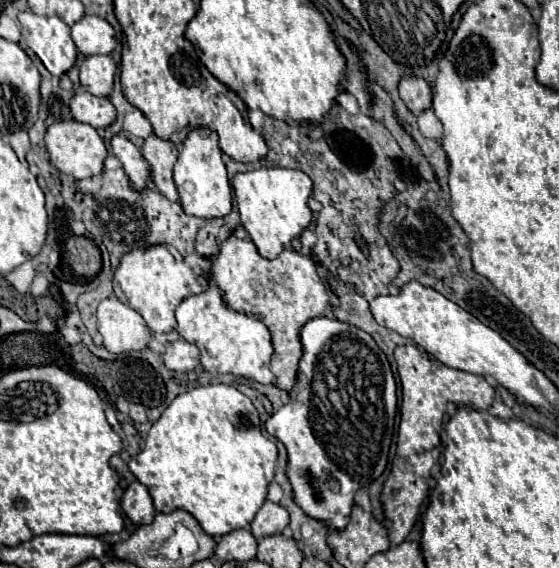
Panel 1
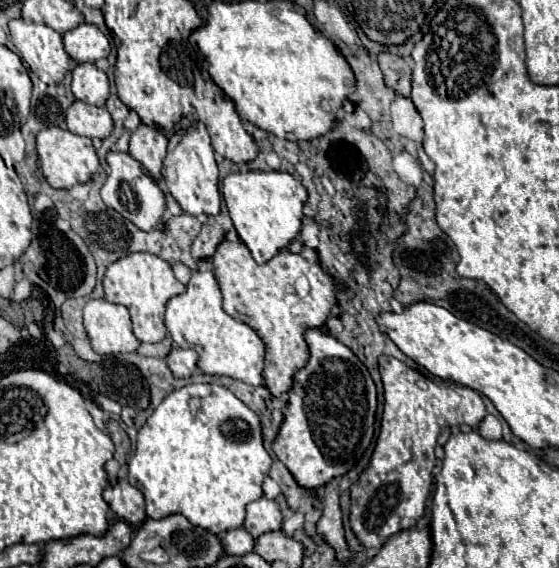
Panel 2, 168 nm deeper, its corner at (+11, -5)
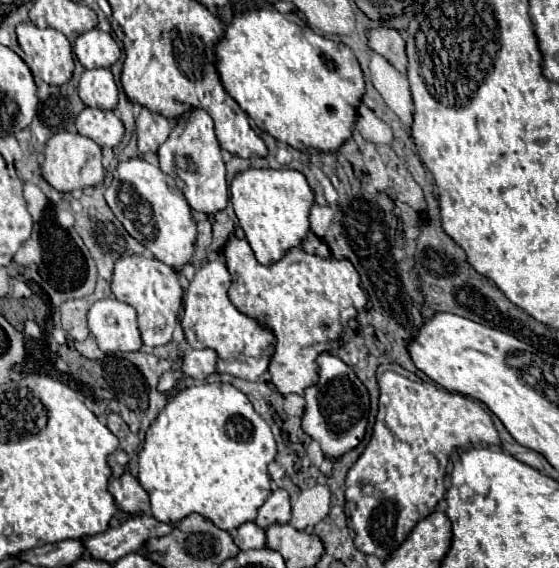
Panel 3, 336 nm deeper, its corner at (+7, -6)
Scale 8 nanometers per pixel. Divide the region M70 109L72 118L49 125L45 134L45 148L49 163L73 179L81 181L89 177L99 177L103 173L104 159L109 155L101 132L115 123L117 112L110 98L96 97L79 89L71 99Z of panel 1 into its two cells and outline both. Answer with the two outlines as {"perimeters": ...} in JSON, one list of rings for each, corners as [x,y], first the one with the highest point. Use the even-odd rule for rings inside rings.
{"perimeters":[[[[83,89],[75,92],[70,109],[75,121],[92,125],[100,132],[115,123],[117,118],[116,108],[110,98],[96,97]]],[[[74,118],[52,123],[45,134],[45,148],[49,156],[49,163],[73,179],[81,181],[89,177],[99,177],[103,173],[104,159],[109,155],[101,132],[92,125],[79,123]]]]}

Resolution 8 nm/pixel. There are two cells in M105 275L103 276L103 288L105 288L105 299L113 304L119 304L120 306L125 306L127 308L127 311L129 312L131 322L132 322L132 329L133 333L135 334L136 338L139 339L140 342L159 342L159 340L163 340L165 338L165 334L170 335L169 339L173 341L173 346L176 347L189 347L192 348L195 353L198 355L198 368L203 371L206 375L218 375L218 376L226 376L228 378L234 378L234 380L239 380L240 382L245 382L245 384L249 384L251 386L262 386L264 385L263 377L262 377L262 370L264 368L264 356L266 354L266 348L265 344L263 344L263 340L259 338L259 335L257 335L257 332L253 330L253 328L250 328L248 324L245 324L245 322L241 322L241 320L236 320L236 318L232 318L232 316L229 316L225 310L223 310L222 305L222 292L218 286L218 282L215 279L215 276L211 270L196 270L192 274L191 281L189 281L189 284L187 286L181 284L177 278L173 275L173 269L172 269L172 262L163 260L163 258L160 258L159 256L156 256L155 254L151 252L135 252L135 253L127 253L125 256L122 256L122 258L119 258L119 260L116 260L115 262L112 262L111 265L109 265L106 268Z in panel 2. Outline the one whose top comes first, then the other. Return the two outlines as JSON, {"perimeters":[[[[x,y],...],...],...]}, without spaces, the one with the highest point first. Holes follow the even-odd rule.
{"perimeters":[[[[135,252],[127,253],[106,269],[102,278],[102,286],[105,288],[104,300],[127,308],[133,333],[140,342],[163,340],[167,334],[164,316],[168,300],[186,290],[186,286],[173,275],[172,262],[163,260],[151,252]]],[[[196,270],[185,292],[168,300],[164,324],[173,346],[192,348],[198,355],[198,368],[206,375],[226,376],[251,386],[264,385],[265,344],[245,322],[229,316],[222,305],[222,292],[211,270]]]]}

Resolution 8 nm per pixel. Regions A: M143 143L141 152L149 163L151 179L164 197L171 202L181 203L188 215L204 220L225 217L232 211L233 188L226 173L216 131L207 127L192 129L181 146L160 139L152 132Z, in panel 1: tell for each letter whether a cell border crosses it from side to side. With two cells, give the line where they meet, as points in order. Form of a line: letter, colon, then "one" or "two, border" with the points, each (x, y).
A: two, border (179, 146), (177, 158), (172, 167), (172, 178), (179, 201)

